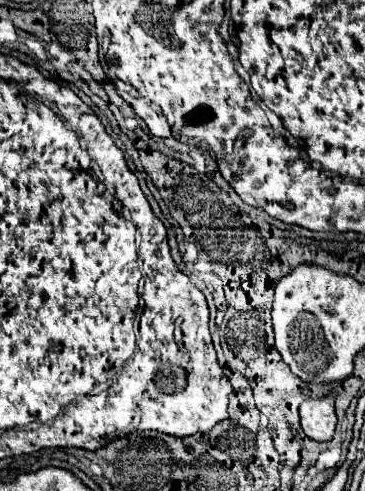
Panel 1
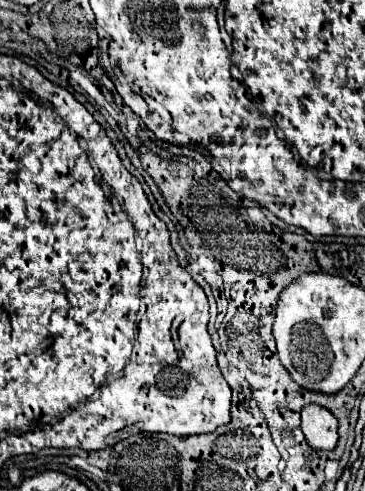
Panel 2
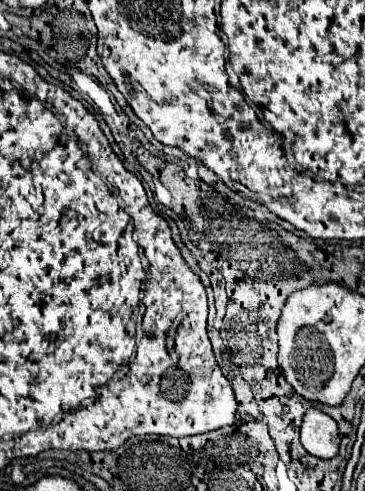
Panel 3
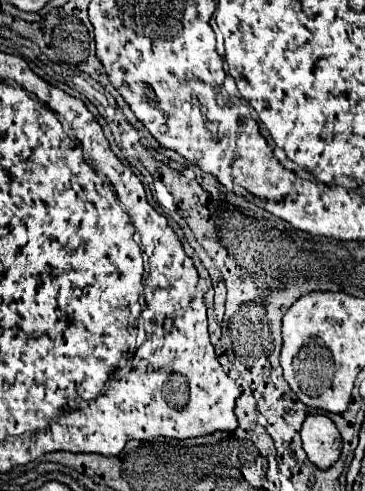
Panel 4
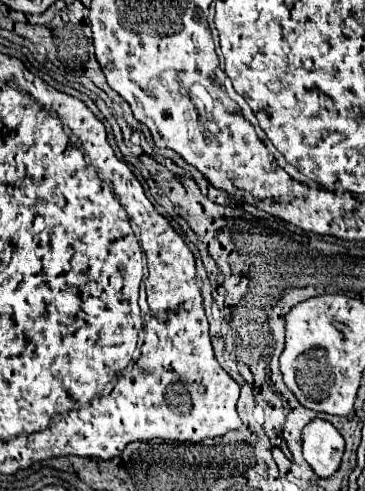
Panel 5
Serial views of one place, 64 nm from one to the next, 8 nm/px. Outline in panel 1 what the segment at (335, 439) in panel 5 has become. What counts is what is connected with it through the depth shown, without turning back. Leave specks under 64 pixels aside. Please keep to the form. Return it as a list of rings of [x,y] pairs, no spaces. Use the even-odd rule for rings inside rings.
[[[334,396],[322,398],[308,398],[300,404],[300,424],[308,438],[312,440],[330,440],[336,426],[334,414]]]

